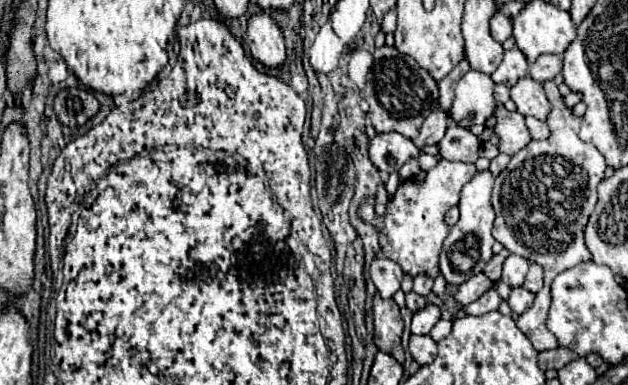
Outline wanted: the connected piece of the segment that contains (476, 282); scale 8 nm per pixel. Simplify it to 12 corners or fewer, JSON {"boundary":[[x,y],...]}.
{"boundary":[[478,273],[458,287],[456,301],[468,305],[494,283]]}

